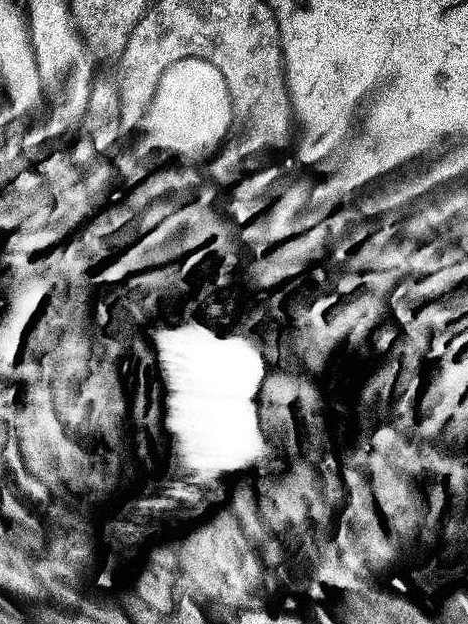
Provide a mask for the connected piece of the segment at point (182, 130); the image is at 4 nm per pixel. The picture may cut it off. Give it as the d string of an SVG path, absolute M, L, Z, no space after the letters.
M189 57L164 73L146 118L157 145L188 165L211 162L227 144L234 126L234 104L217 64Z

